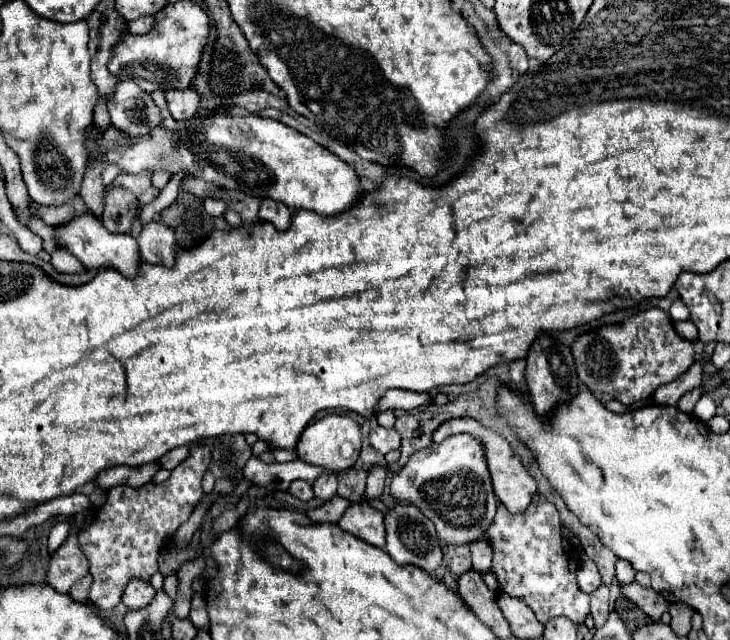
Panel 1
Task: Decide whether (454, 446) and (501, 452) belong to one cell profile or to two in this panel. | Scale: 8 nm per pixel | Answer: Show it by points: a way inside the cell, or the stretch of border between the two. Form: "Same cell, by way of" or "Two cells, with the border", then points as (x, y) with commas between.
Two cells, with the border (432, 442), (439, 444), (453, 435), (472, 435), (473, 439), (476, 439), (479, 445), (482, 445), (493, 491), (499, 505)

